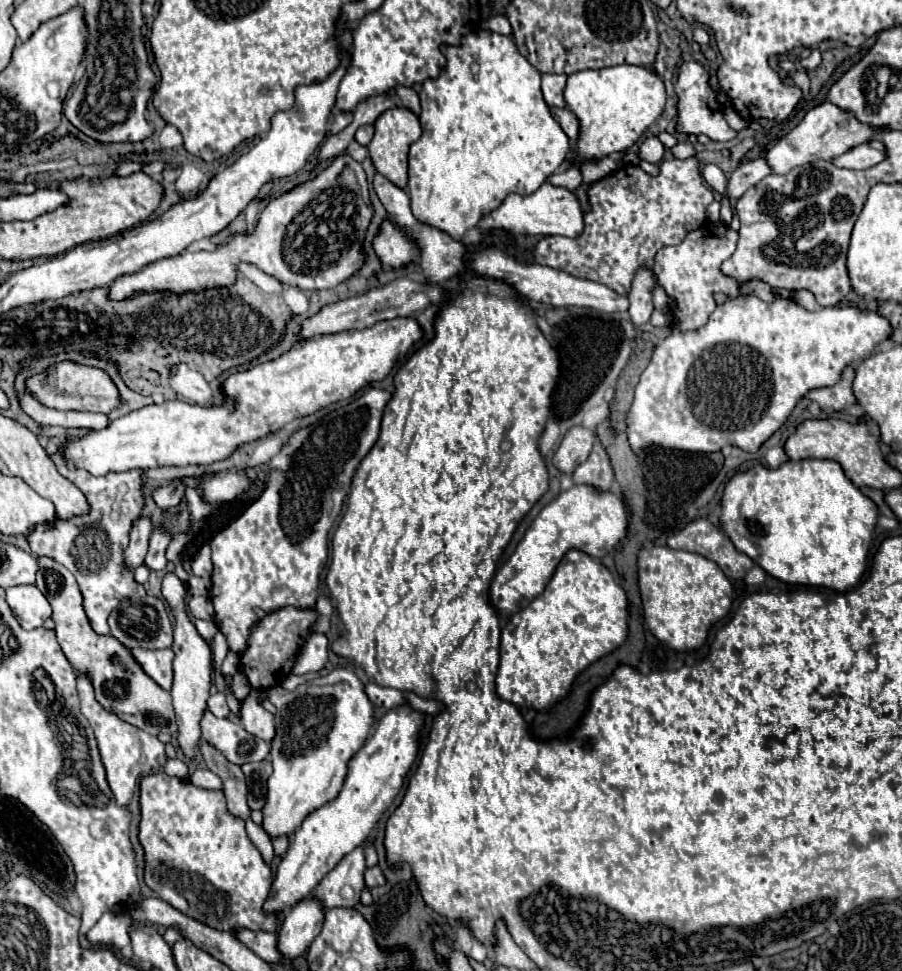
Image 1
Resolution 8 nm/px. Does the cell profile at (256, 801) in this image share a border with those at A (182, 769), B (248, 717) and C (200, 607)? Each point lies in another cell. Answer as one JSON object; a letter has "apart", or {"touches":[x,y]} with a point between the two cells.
{"A":"apart","B":"apart","C":"apart"}

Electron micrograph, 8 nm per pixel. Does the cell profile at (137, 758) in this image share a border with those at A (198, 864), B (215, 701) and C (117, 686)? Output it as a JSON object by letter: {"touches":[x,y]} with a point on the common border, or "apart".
{"A":{"touches":[148,774]},"B":"apart","C":{"touches":[113,712]}}

